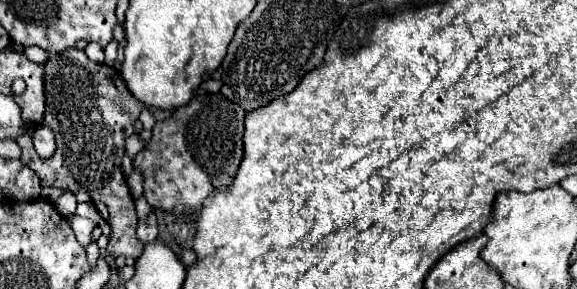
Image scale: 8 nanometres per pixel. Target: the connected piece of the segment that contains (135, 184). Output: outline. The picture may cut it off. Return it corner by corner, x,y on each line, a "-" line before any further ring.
134,169
134,173
126,179
126,183
128,183
128,187
130,187
130,193
132,193
132,197
134,199
138,199
140,195
142,195
142,177
140,177
140,173

